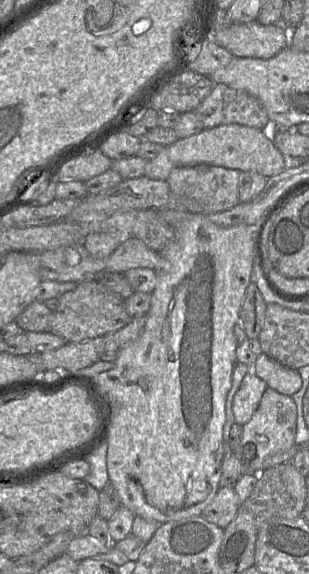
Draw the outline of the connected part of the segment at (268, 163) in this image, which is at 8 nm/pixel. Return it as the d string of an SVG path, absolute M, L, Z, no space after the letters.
M227 124L203 129L198 134L167 146L156 158L148 161L144 176L166 181L174 168L207 164L241 172L255 172L268 178L285 170L287 160L274 146L271 132L265 133L261 129L240 124Z

